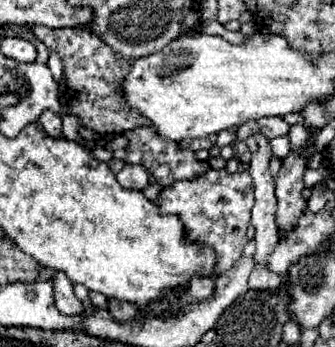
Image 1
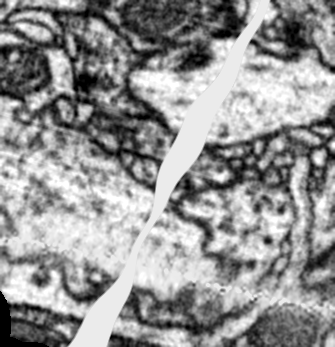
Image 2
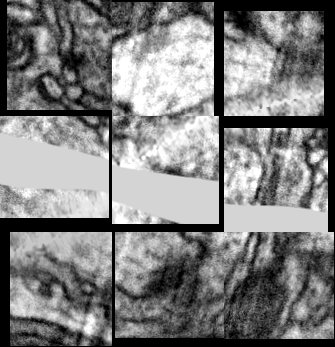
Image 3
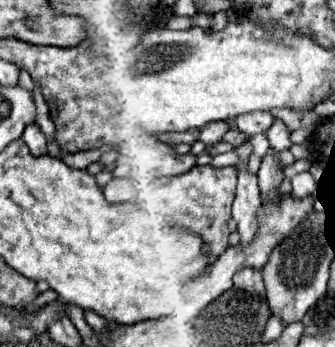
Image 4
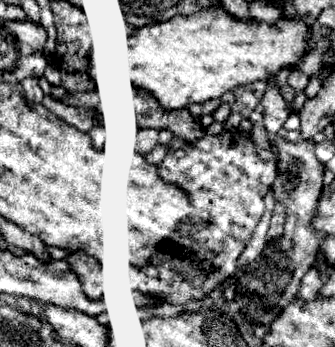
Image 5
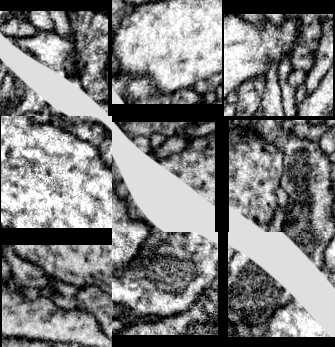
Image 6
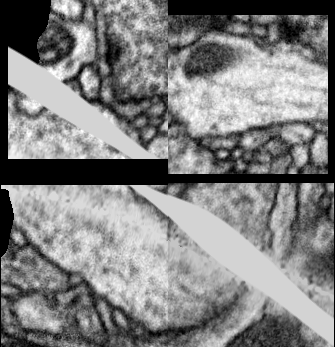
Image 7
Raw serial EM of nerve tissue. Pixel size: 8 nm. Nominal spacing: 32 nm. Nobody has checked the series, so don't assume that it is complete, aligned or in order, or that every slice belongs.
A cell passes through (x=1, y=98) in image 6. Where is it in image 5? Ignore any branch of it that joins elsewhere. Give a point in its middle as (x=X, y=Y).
(x=15, y=50)

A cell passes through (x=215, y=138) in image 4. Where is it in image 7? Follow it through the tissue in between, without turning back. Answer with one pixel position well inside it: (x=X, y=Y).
(x=252, y=141)

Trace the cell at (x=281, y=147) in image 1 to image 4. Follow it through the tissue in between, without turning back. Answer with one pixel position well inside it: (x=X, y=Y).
(x=260, y=143)

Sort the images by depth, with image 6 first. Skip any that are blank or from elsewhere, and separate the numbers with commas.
6, 5, 3, 2, 1, 7, 4

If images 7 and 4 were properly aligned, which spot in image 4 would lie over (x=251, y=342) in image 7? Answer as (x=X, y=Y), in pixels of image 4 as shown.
(x=224, y=307)

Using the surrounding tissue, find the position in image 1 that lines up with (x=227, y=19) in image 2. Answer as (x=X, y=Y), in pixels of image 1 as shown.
(x=201, y=19)

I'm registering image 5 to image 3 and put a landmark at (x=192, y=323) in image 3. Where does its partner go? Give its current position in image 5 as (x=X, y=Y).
(x=201, y=297)

